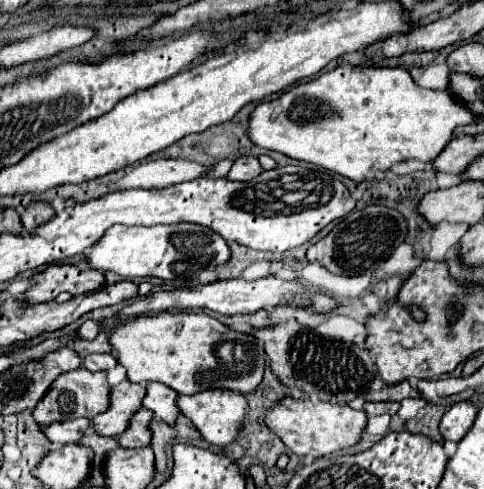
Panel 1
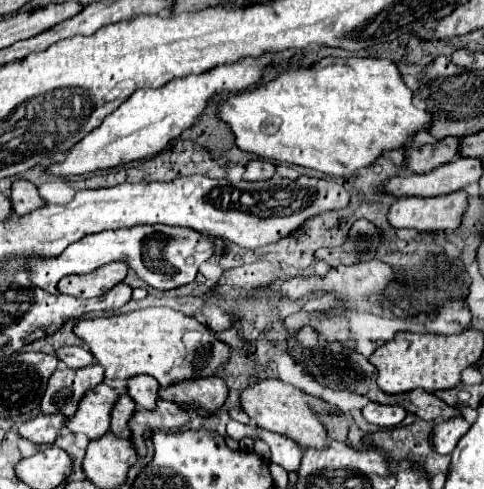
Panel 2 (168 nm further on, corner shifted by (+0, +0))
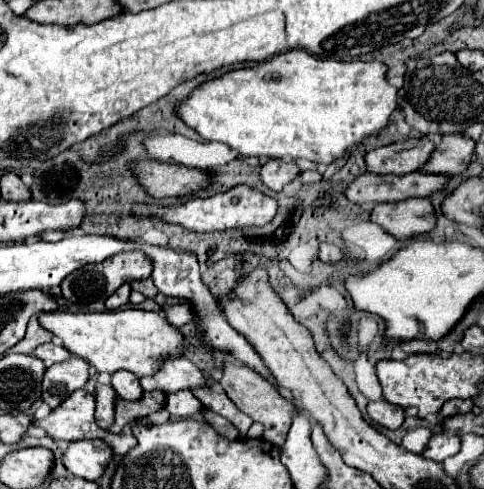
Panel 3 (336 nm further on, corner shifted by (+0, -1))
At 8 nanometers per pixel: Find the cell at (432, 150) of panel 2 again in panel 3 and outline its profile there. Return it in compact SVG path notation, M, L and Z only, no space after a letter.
M429 137L407 139L399 143L391 143L385 147L377 147L365 155L365 167L369 173L385 175L407 175L417 171L433 153L435 143Z

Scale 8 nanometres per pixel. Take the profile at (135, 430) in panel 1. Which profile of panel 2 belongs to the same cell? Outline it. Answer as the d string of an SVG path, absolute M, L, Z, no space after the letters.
M123 394L119 400L117 400L117 404L115 404L115 408L113 408L113 412L111 412L111 432L115 434L115 436L119 436L119 438L131 438L131 430L127 428L127 422L129 422L129 418L131 418L131 414L135 412L135 402L133 402L133 398L129 396L129 394Z

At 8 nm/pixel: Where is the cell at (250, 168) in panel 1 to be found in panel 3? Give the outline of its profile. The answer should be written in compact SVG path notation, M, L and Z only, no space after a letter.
M269 159L259 171L261 181L273 191L281 191L285 185L295 181L299 173L301 167L297 167L297 163L287 163L285 159Z

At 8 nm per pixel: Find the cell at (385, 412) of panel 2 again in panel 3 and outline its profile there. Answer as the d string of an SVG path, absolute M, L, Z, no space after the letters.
M383 399L381 401L371 401L367 405L367 413L375 423L379 423L387 429L399 429L403 419L405 419L403 417L403 407L395 407L391 403L385 403Z

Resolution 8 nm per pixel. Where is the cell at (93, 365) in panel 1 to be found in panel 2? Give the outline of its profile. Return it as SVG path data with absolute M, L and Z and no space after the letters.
M63 346L55 352L55 356L69 368L85 368L95 362L95 356L81 346Z

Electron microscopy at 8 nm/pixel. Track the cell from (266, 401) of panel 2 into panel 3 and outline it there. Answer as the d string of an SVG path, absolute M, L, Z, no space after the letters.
M225 363L223 367L223 377L219 379L219 385L225 389L227 397L237 405L239 411L247 413L253 421L259 421L265 425L263 439L275 445L283 445L285 437L291 427L291 417L295 413L295 405L291 399L285 399L267 379L263 379L259 373L255 373L251 367L241 365L241 363Z

